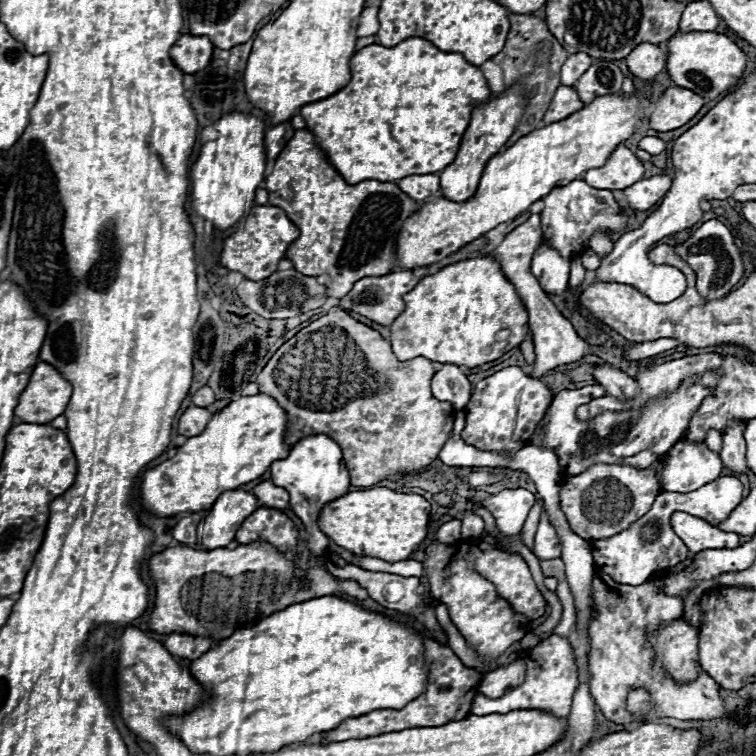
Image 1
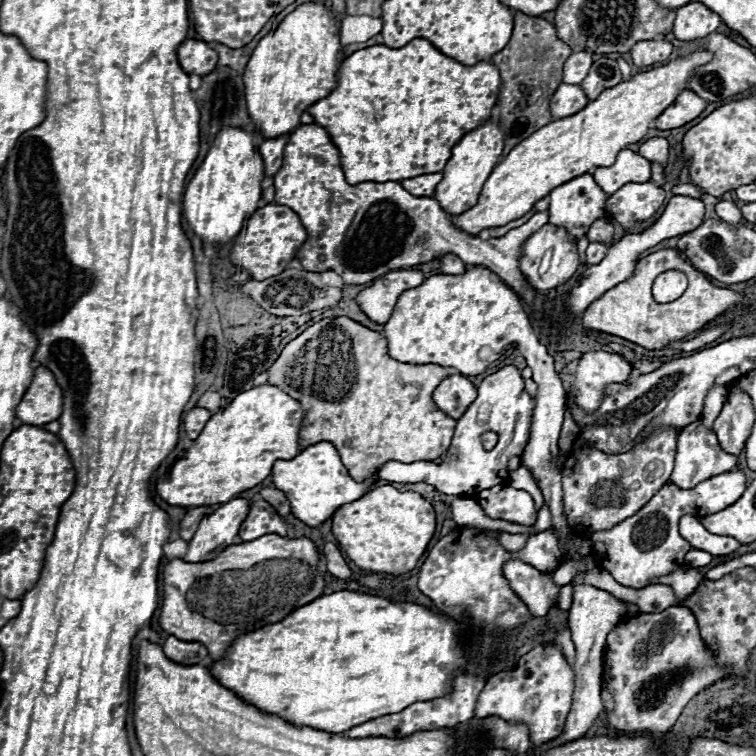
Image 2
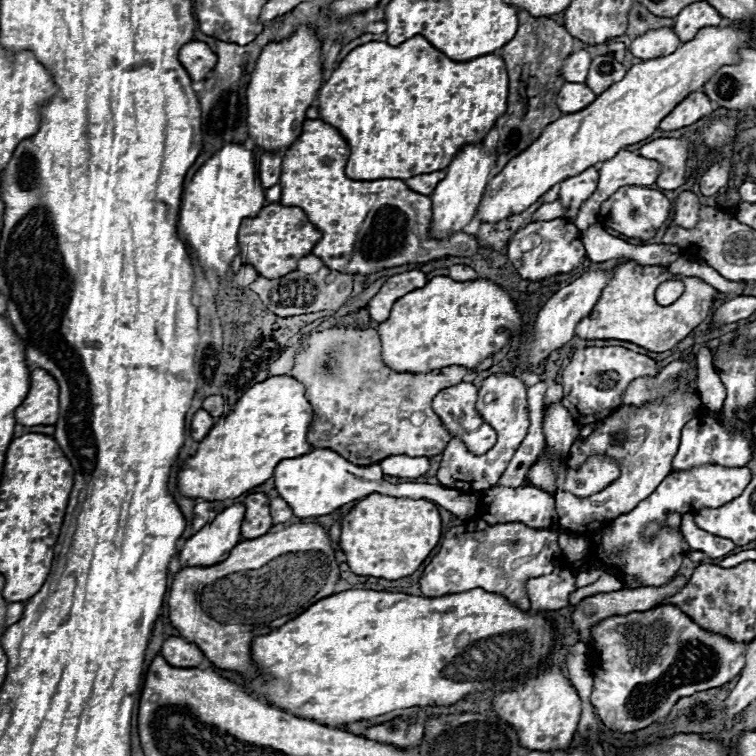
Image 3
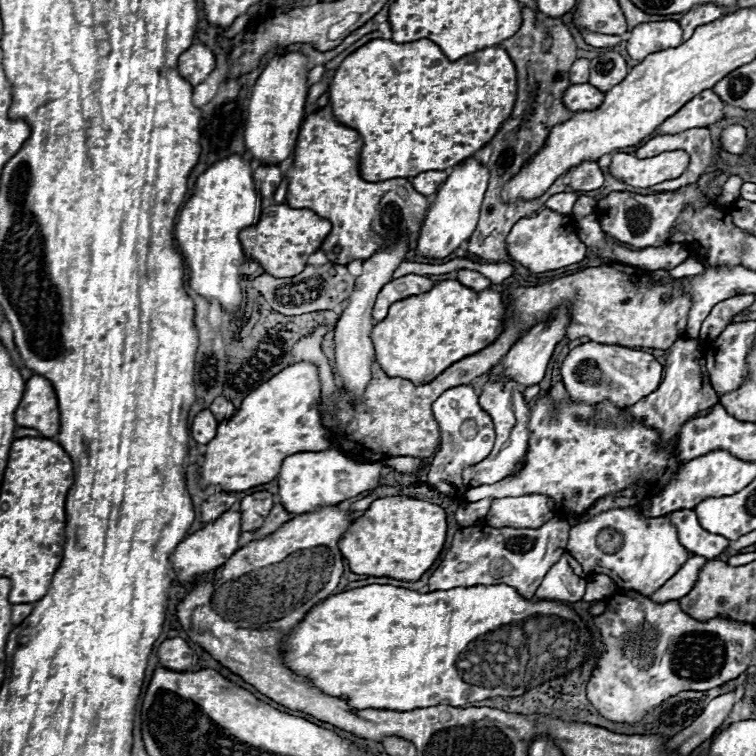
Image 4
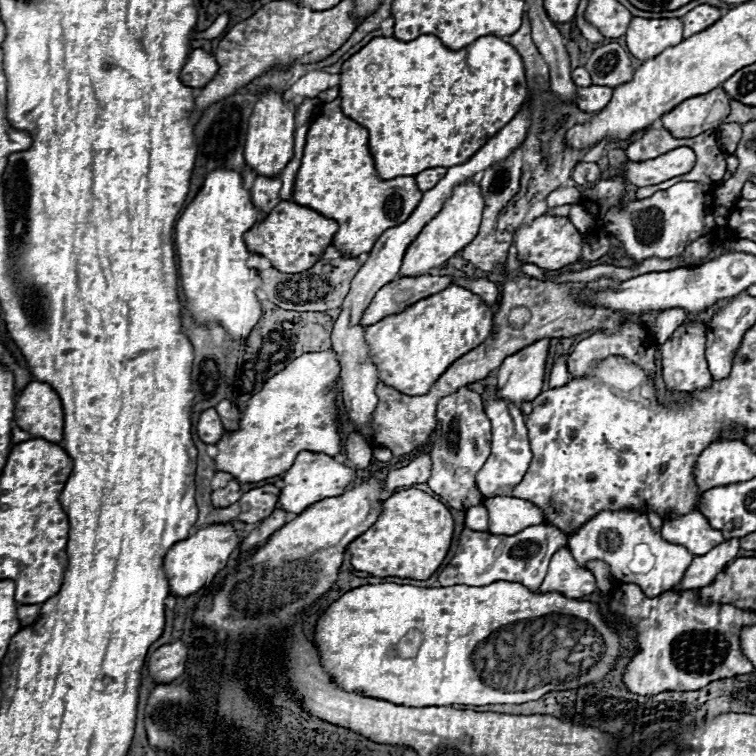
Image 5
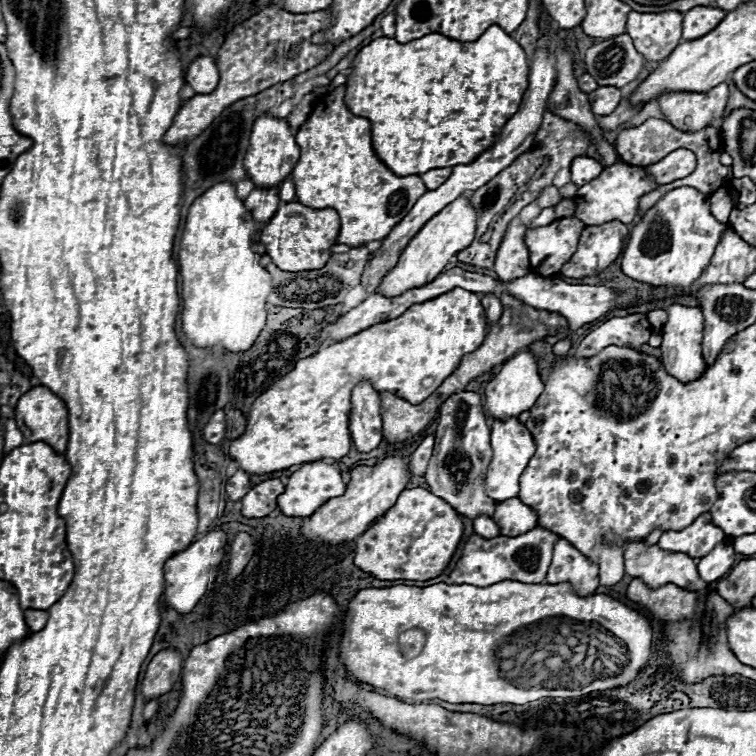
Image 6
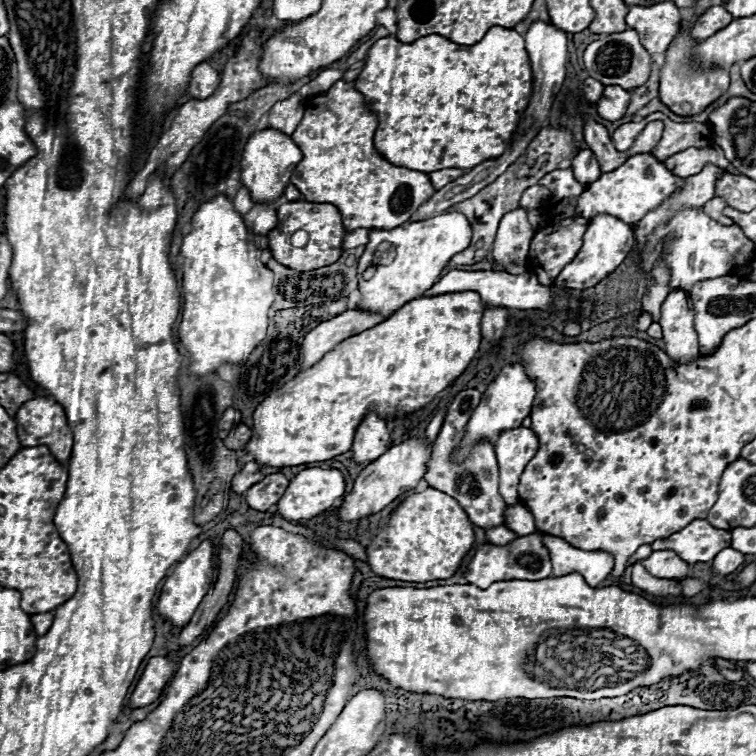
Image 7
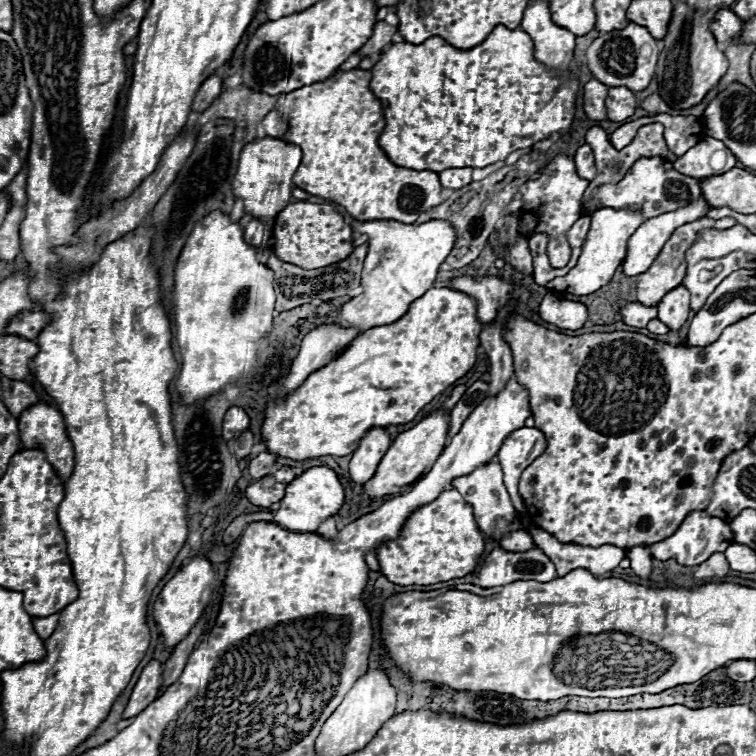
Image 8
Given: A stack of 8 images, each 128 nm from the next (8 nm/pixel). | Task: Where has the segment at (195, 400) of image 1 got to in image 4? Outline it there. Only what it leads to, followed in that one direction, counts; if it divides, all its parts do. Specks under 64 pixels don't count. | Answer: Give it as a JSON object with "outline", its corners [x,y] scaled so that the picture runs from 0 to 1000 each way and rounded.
{"outline":[[[296,524],[286,526],[286,529],[278,534],[278,542],[280,542],[280,548],[288,553],[288,558],[294,558],[294,556],[304,556],[304,553],[310,550],[310,545],[312,545],[310,534],[307,534],[304,529],[299,529]]]}

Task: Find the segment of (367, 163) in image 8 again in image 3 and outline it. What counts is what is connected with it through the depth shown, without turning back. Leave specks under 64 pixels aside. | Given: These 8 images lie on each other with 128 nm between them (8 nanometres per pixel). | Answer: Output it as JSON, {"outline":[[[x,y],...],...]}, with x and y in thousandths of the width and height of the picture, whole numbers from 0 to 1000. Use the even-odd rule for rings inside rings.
{"outline":[[[405,159],[399,177],[378,198],[373,214],[370,270],[399,275],[410,294],[426,304],[426,315],[413,336],[426,341],[434,354],[463,362],[492,362],[505,354],[569,347],[582,339],[624,339],[632,333],[632,317],[614,307],[595,312],[595,317],[563,315],[571,288],[569,259],[545,254],[532,238],[463,238],[455,228],[460,206],[463,193],[442,167],[429,159]],[[471,317],[476,317],[474,331],[481,341],[521,347],[466,347]]]}

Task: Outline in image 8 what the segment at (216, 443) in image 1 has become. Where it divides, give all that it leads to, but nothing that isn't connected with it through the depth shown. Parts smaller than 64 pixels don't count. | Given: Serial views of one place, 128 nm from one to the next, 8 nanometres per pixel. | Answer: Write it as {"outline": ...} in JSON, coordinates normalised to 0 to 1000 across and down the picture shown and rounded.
{"outline":[[[571,378],[542,402],[540,413],[529,423],[474,442],[463,458],[447,474],[442,474],[442,479],[410,495],[407,503],[389,516],[389,521],[370,526],[368,532],[357,532],[352,540],[352,556],[347,561],[347,577],[354,595],[386,608],[458,603],[476,590],[476,582],[492,566],[542,558],[558,542],[558,537],[585,521],[627,484],[635,437],[638,429],[630,423],[627,394],[606,384]]]}

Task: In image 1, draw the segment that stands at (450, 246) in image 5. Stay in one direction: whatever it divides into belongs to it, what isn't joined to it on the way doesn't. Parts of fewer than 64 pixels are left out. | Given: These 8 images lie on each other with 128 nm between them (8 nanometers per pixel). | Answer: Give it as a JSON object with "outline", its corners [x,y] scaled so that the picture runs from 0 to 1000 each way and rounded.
{"outline":[[[677,114],[677,116],[667,119],[659,130],[651,130],[646,138],[627,143],[624,161],[622,161],[622,167],[614,175],[606,206],[601,209],[598,217],[593,217],[582,228],[582,251],[585,251],[585,259],[590,265],[616,267],[616,265],[622,265],[627,259],[646,212],[651,206],[656,206],[661,201],[661,196],[677,180],[677,175],[680,175],[680,169],[685,164],[685,156],[690,153],[693,138],[696,135],[690,130],[690,114]]]}

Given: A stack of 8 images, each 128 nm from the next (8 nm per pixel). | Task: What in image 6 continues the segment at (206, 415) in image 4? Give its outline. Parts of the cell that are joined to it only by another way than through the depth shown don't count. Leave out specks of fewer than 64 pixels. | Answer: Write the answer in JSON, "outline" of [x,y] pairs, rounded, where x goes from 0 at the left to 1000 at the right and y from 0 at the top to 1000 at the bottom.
{"outline":[[[288,542],[270,566],[270,579],[278,587],[291,587],[296,582],[296,571],[299,571],[299,548],[296,542]]]}

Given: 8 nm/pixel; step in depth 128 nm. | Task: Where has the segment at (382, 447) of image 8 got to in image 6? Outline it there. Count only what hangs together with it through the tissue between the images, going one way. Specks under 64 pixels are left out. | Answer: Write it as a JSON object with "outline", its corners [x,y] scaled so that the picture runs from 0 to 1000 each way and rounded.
{"outline":[[[479,505],[466,516],[466,548],[463,571],[468,590],[476,598],[489,598],[505,585],[505,550],[503,550],[503,521]]]}

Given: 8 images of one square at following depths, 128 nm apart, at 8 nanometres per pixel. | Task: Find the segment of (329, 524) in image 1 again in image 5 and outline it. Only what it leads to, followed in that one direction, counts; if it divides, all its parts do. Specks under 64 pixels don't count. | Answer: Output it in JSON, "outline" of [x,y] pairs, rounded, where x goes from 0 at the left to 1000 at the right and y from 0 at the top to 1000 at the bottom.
{"outline":[[[540,646],[519,653],[508,664],[508,677],[481,706],[476,706],[463,722],[466,749],[500,765],[526,762],[566,767],[590,738],[601,706],[601,685],[595,675],[569,653]]]}

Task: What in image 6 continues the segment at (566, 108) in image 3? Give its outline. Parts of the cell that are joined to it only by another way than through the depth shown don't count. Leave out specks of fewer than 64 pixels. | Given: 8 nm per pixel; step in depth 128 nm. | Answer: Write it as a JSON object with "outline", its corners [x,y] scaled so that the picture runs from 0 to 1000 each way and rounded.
{"outline":[[[794,114],[786,124],[778,124],[780,127],[780,138],[783,138],[783,148],[788,153],[804,153],[810,151],[820,132],[823,132],[823,122],[820,116],[812,116],[812,114]]]}

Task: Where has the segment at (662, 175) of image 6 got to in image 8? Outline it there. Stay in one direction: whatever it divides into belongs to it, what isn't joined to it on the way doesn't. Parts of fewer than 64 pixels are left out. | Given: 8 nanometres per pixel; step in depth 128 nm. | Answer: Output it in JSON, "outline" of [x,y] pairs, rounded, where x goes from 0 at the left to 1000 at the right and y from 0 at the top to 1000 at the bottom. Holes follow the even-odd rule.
{"outline":[[[931,183],[929,188],[923,188],[923,193],[913,196],[905,206],[899,206],[892,214],[892,222],[913,235],[937,235],[937,233],[947,233],[947,230],[958,230],[966,222],[974,220],[974,206],[950,185],[944,183]],[[947,204],[955,204],[958,212],[955,214],[944,214]]]}

